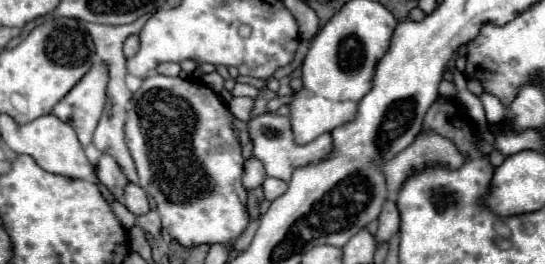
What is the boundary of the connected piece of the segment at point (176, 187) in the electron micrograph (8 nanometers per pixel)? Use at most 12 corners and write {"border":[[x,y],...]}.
{"border":[[206,84],[134,94],[126,144],[186,248],[250,224],[236,120]]}

